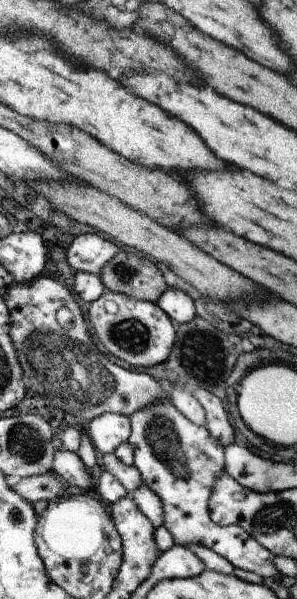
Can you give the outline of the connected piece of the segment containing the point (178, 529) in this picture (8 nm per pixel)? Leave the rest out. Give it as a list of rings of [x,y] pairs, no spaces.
[[[170,397],[168,400],[154,402],[152,406],[146,406],[138,412],[134,412],[129,416],[129,419],[131,433],[128,441],[132,444],[134,452],[133,465],[140,471],[143,484],[146,484],[152,492],[158,494],[158,498],[162,500],[163,525],[172,534],[174,545],[188,547],[188,544],[202,544],[202,546],[214,550],[216,554],[220,554],[222,558],[226,558],[232,566],[259,574],[265,581],[279,577],[278,569],[272,562],[274,555],[267,548],[264,548],[254,536],[250,536],[244,528],[238,525],[220,526],[210,516],[209,500],[212,496],[212,488],[214,488],[214,482],[218,480],[220,472],[224,472],[225,460],[223,444],[208,432],[207,427],[196,426],[194,422],[190,422],[174,406]]]

